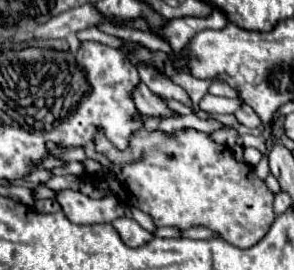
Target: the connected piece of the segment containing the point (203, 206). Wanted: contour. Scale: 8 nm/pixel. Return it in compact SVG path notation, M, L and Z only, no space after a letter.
M98 127L94 149L108 157L114 167L106 171L98 161L86 159L82 163L84 173L96 187L104 189L106 195L116 195L116 181L122 181L118 189L128 191L136 205L142 205L140 209L146 213L150 211L156 227L188 229L204 225L218 231L228 243L246 249L256 245L268 233L276 217L272 211L274 193L266 183L254 175L252 167L238 163L226 145L212 141L208 133L178 129L168 135L160 129L146 131L140 127L132 133L130 145L124 151L118 151Z

